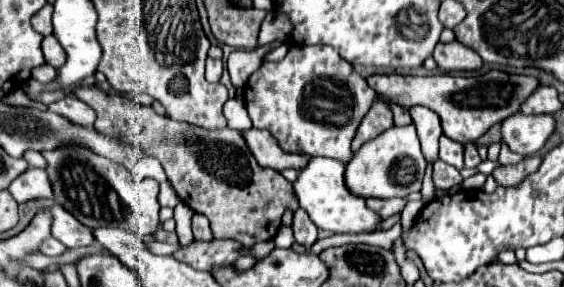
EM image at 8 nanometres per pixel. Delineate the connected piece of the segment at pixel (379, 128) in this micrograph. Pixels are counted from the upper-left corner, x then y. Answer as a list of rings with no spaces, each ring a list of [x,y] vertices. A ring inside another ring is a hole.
[[[377,99],[375,105],[369,109],[369,113],[365,115],[365,119],[361,121],[361,127],[357,131],[357,137],[353,139],[353,151],[359,151],[359,147],[371,139],[375,139],[377,135],[381,135],[383,131],[393,127],[393,117],[391,117],[391,107],[387,101]]]

